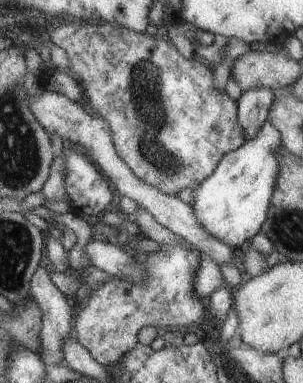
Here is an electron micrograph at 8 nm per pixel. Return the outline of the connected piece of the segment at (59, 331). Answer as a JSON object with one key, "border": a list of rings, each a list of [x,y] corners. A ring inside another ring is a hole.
{"border":[[[39,267],[32,276],[29,293],[43,311],[40,341],[42,361],[46,366],[59,366],[65,361],[64,340],[72,331],[72,313],[76,306],[50,279],[50,272]]]}

